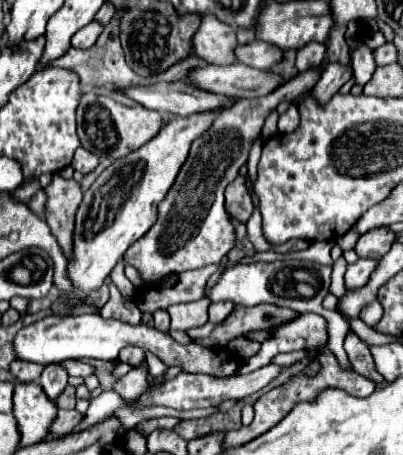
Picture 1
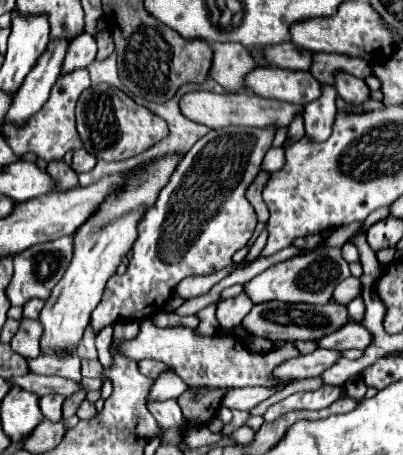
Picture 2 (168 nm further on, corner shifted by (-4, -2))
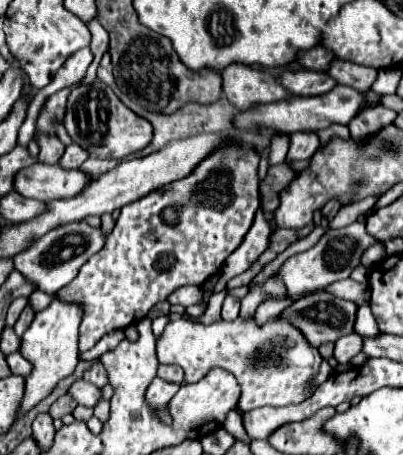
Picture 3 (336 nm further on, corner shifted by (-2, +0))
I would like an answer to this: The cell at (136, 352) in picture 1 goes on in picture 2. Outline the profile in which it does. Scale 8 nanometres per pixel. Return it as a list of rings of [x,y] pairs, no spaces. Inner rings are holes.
[[[141,360],[141,362],[137,362],[137,364],[139,364],[139,372],[143,372],[143,374],[149,376],[149,378],[157,378],[165,368],[169,368],[167,364],[157,362],[157,360]]]

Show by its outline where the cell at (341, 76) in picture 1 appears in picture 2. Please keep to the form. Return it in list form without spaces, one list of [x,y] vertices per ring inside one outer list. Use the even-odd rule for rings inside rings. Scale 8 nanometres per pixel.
[[[323,84],[323,96],[319,96],[319,100],[313,100],[311,104],[305,106],[305,134],[311,140],[327,140],[331,136],[331,126],[337,114],[335,108],[335,98],[337,92],[335,88],[327,88],[327,84]]]

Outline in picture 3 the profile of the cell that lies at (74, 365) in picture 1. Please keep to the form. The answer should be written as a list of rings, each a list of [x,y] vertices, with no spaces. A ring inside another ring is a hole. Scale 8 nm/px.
[[[19,352],[9,354],[9,356],[7,356],[7,364],[9,364],[9,368],[11,368],[11,372],[13,372],[13,374],[25,376],[25,374],[29,374],[29,372],[31,372],[31,364],[29,364],[29,362],[19,354]]]

